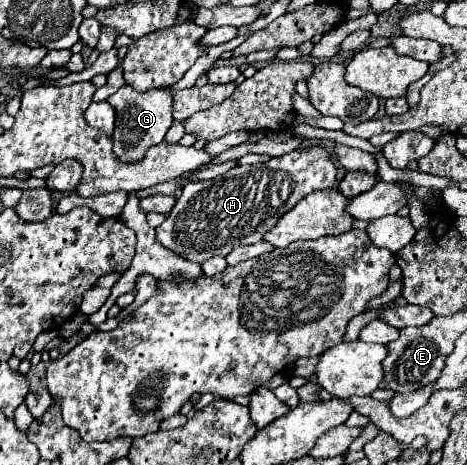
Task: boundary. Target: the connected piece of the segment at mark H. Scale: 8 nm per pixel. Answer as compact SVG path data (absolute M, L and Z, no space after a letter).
M320 146L294 150L286 156L270 158L264 164L236 166L216 180L186 184L172 212L156 228L156 240L176 254L202 264L212 256L226 256L240 244L262 242L264 232L304 196L334 186L334 182L336 166Z

